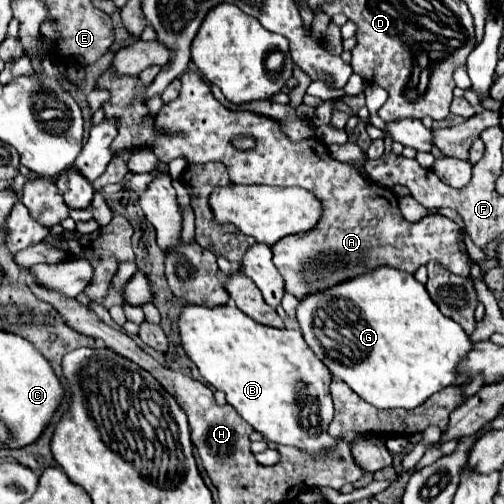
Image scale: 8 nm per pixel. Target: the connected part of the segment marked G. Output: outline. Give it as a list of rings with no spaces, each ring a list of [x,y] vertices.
[[[377,267],[357,281],[345,281],[345,285],[337,285],[337,289],[313,293],[299,303],[297,321],[307,345],[325,363],[331,375],[345,381],[359,397],[379,409],[415,409],[433,393],[467,381],[467,375],[459,373],[457,367],[473,349],[471,339],[459,323],[437,309],[425,285],[411,273]]]

